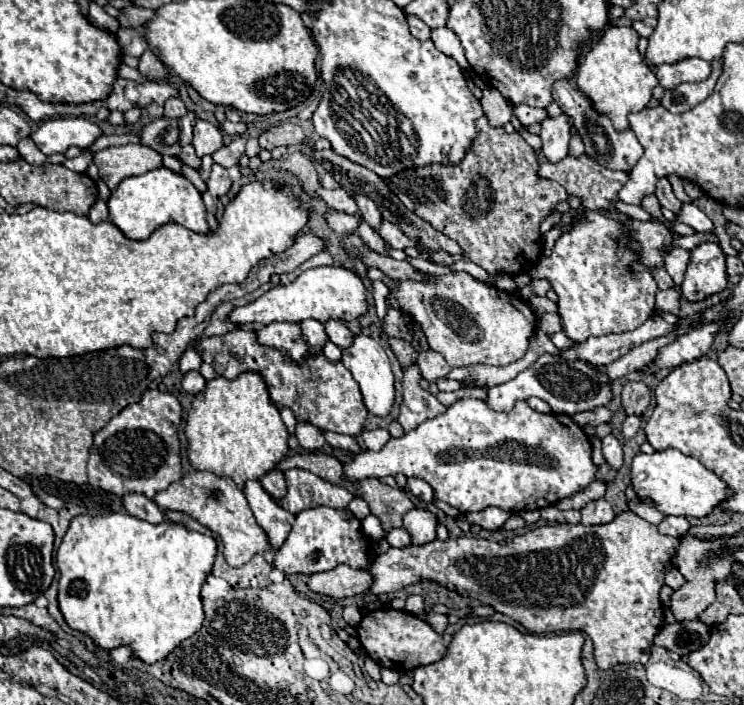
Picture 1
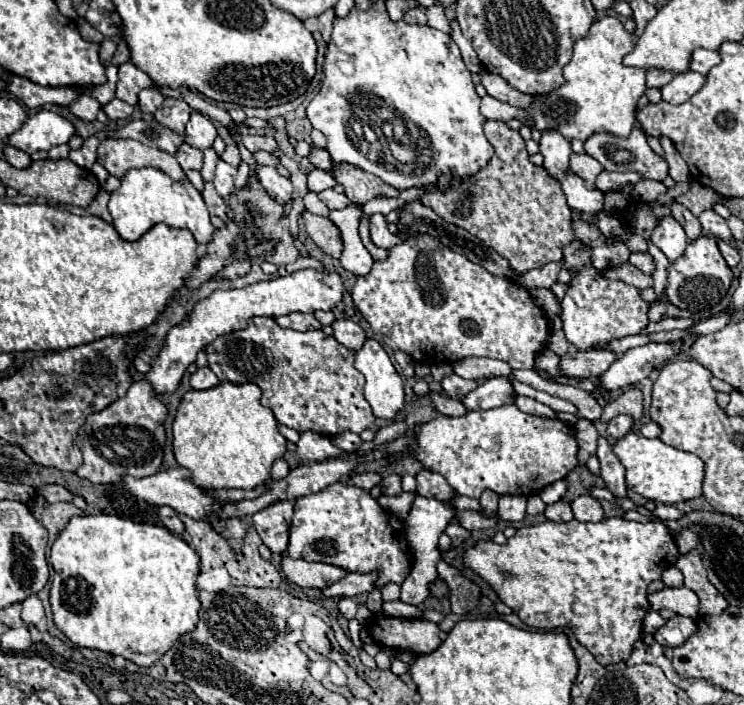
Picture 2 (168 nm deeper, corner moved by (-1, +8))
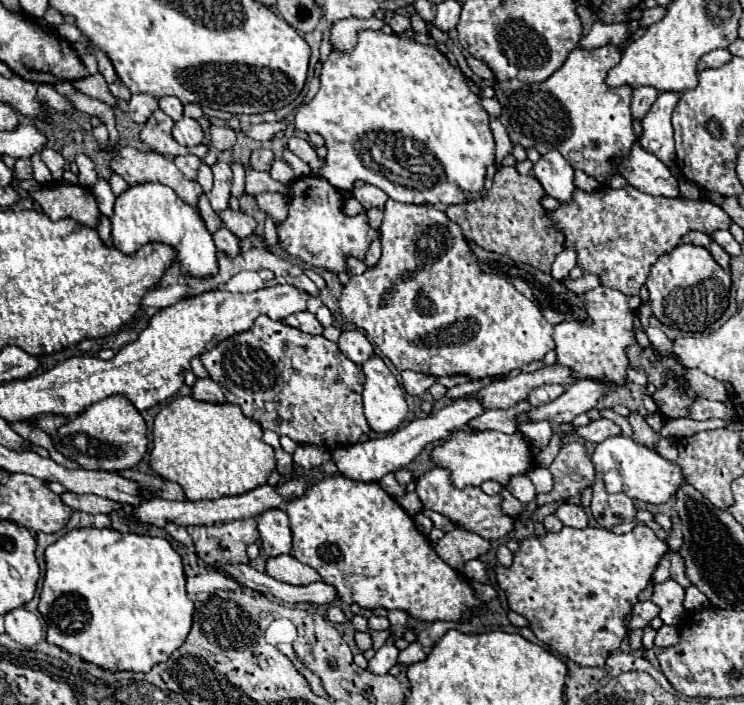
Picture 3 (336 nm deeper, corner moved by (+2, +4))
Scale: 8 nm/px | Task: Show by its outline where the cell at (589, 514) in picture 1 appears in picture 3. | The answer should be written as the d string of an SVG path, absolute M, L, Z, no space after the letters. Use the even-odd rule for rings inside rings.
M564 503L556 509L554 513L566 527L576 527L576 529L584 529L588 525L588 517L582 511L580 505L572 505L572 503Z

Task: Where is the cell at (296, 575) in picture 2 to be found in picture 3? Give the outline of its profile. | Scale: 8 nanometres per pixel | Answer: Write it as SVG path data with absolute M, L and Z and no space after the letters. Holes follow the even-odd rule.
M292 555L270 557L266 561L266 573L270 577L284 581L284 583L290 583L290 585L310 585L314 581L320 581L320 575L316 573L316 569L300 563Z

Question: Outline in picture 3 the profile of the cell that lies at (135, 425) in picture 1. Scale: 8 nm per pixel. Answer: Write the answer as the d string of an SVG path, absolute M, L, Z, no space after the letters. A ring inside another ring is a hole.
M106 397L88 407L80 417L64 423L52 437L52 445L64 457L80 463L82 469L120 471L140 463L146 453L146 423L126 397Z

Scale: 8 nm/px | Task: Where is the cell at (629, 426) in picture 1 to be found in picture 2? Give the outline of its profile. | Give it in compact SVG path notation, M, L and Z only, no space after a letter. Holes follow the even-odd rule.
M619 415L619 417L609 421L607 433L609 433L609 437L619 439L619 437L625 437L631 431L631 427L633 427L633 419L627 417L627 415Z

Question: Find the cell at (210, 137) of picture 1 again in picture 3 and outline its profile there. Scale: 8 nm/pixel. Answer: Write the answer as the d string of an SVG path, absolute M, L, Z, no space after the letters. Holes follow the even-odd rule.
M182 117L180 121L174 123L174 127L172 127L172 137L174 137L180 145L192 147L192 145L200 145L200 143L202 143L204 133L202 133L202 127L198 125L196 119Z

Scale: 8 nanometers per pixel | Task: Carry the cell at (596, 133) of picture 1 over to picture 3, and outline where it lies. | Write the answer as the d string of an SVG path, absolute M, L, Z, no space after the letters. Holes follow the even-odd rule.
M634 143L630 157L624 157L620 163L616 161L616 165L620 175L636 189L656 197L680 197L678 181L672 177L668 167L638 143Z

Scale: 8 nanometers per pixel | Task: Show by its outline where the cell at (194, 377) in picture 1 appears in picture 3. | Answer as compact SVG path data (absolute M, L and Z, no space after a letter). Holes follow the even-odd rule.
M210 377L198 379L196 385L192 387L192 395L194 395L194 399L204 401L204 403L226 403L220 385L214 383Z

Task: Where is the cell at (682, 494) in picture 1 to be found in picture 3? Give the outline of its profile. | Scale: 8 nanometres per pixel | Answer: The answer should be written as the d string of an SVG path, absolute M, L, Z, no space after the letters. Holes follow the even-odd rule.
M616 435L616 437L606 437L602 443L596 445L592 453L592 463L598 473L604 477L604 487L608 493L622 491L630 499L640 499L648 503L666 503L670 495L676 493L680 483L684 481L682 471L676 463L670 463L662 455L658 455L654 449L648 449L640 443L636 443L632 437L626 435Z

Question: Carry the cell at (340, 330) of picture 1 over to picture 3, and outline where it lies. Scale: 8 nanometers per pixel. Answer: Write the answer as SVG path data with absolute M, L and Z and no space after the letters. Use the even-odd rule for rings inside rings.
M344 331L340 335L340 341L338 341L338 347L340 351L350 359L354 361L356 365L362 365L364 361L368 361L368 357L374 355L374 347L372 343L366 339L364 333L360 331Z

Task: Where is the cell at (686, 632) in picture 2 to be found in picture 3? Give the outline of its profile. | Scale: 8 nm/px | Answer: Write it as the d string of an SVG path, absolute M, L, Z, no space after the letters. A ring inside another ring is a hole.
M662 625L658 631L656 631L656 639L654 639L654 645L656 647L672 647L676 645L678 641L678 631L676 627L670 627L670 625Z

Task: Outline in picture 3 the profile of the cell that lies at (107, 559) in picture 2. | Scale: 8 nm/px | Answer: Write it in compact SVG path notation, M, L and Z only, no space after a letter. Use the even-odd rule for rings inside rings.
M96 527L72 529L66 535L62 535L56 543L46 547L46 575L44 575L44 583L42 583L42 591L40 591L40 603L38 603L38 611L46 623L46 641L72 653L72 655L78 655L86 663L92 663L92 665L106 669L106 671L114 671L114 673L116 671L142 671L142 673L146 673L156 663L166 661L184 643L184 639L190 631L194 603L188 599L184 585L186 585L186 575L182 569L182 559L166 539L150 537L150 535L134 535L134 533L122 535L114 529L96 529Z

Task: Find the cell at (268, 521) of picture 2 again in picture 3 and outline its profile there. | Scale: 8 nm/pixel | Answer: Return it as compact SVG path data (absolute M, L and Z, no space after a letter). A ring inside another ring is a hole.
M268 509L258 517L260 547L268 557L292 551L292 533L288 515L282 509Z

